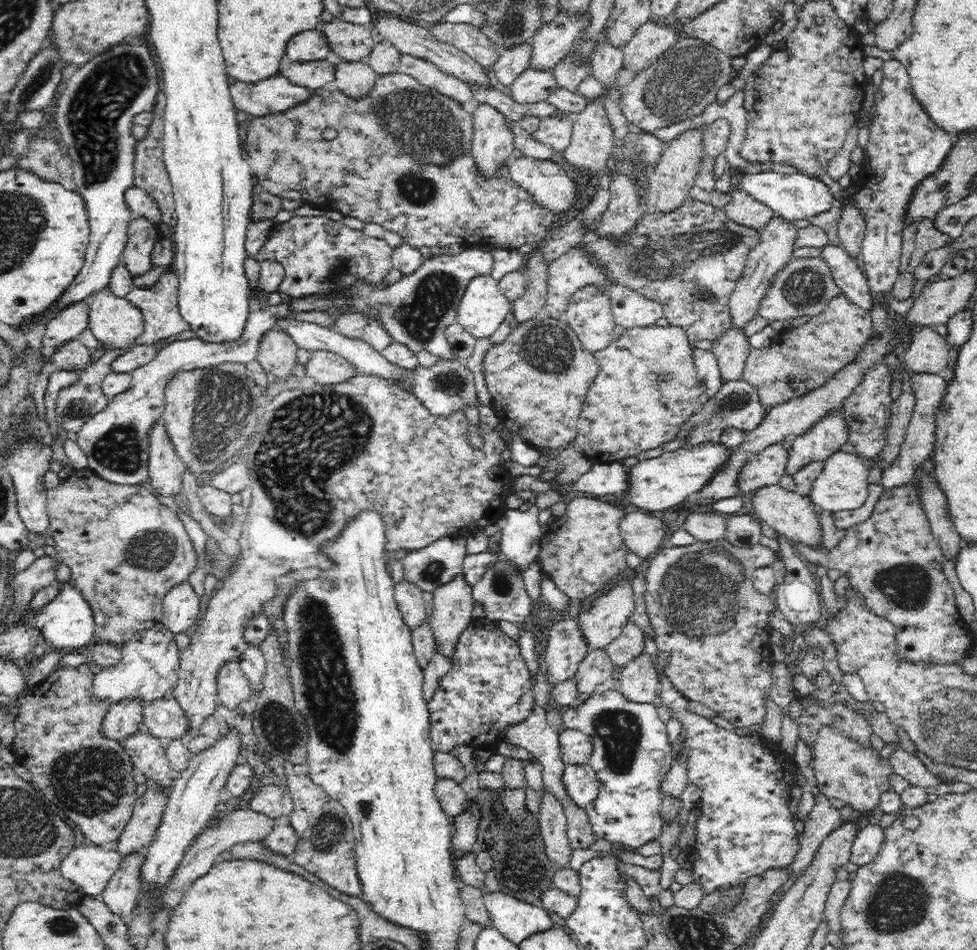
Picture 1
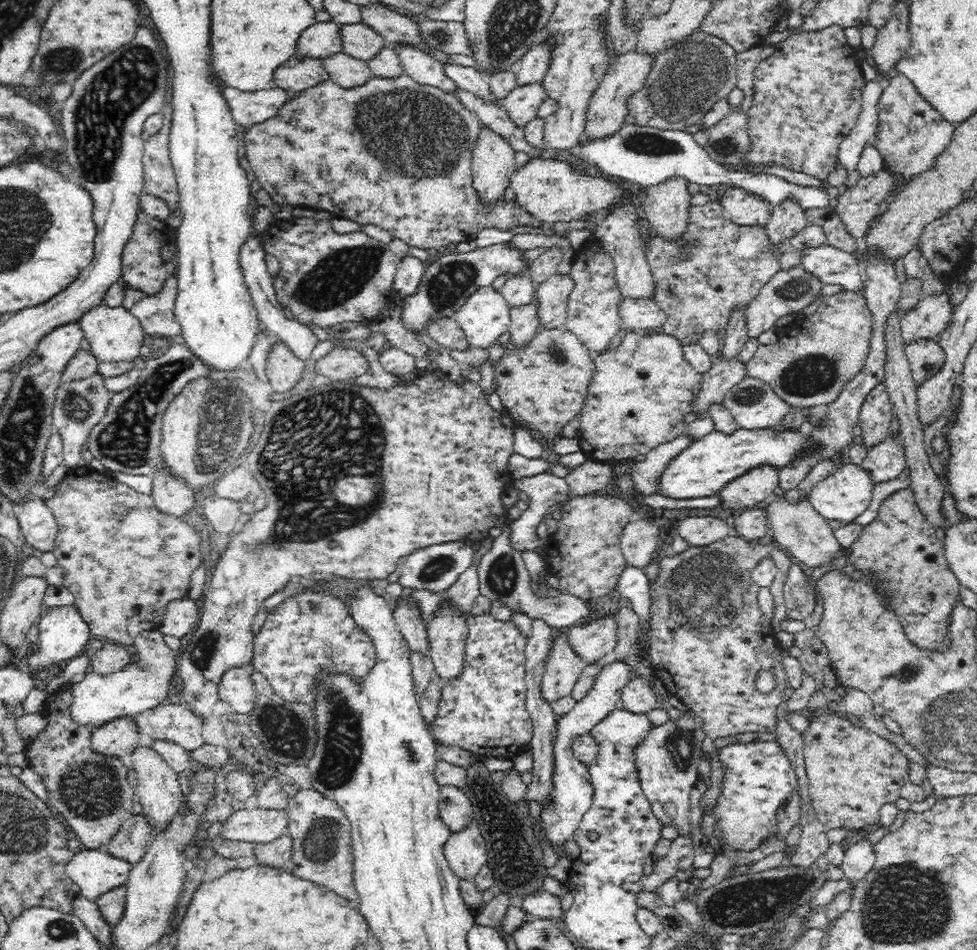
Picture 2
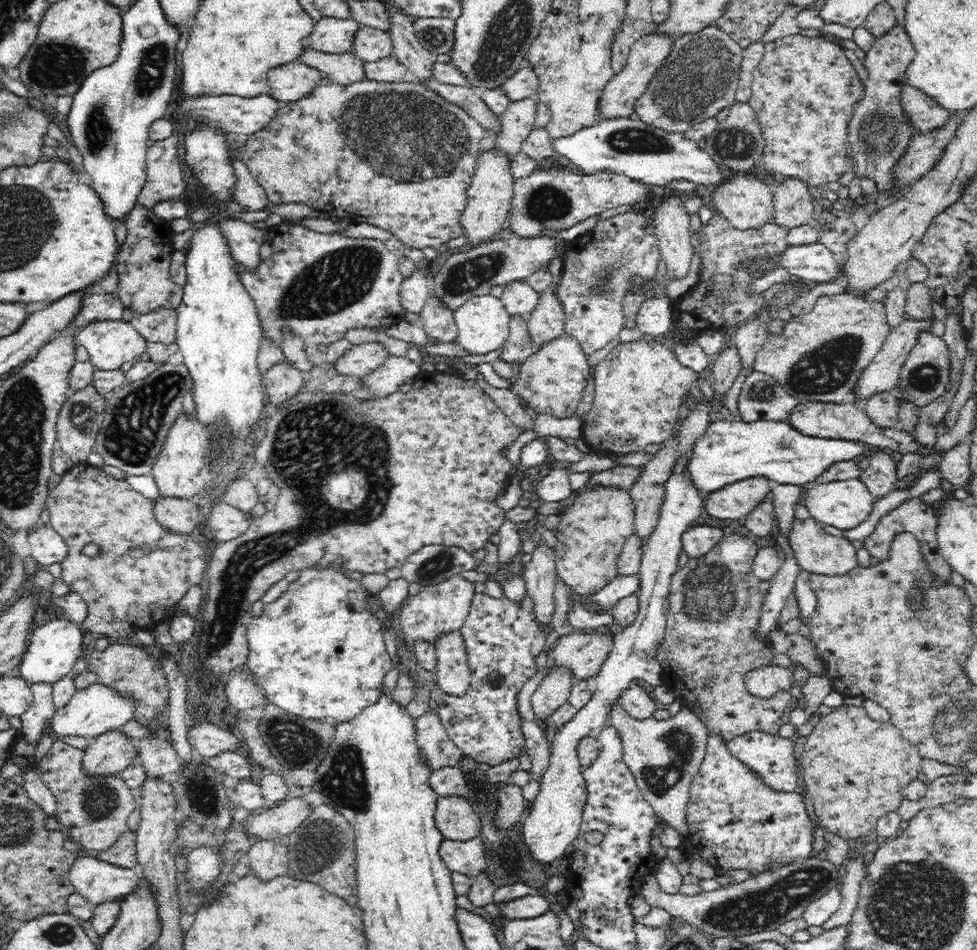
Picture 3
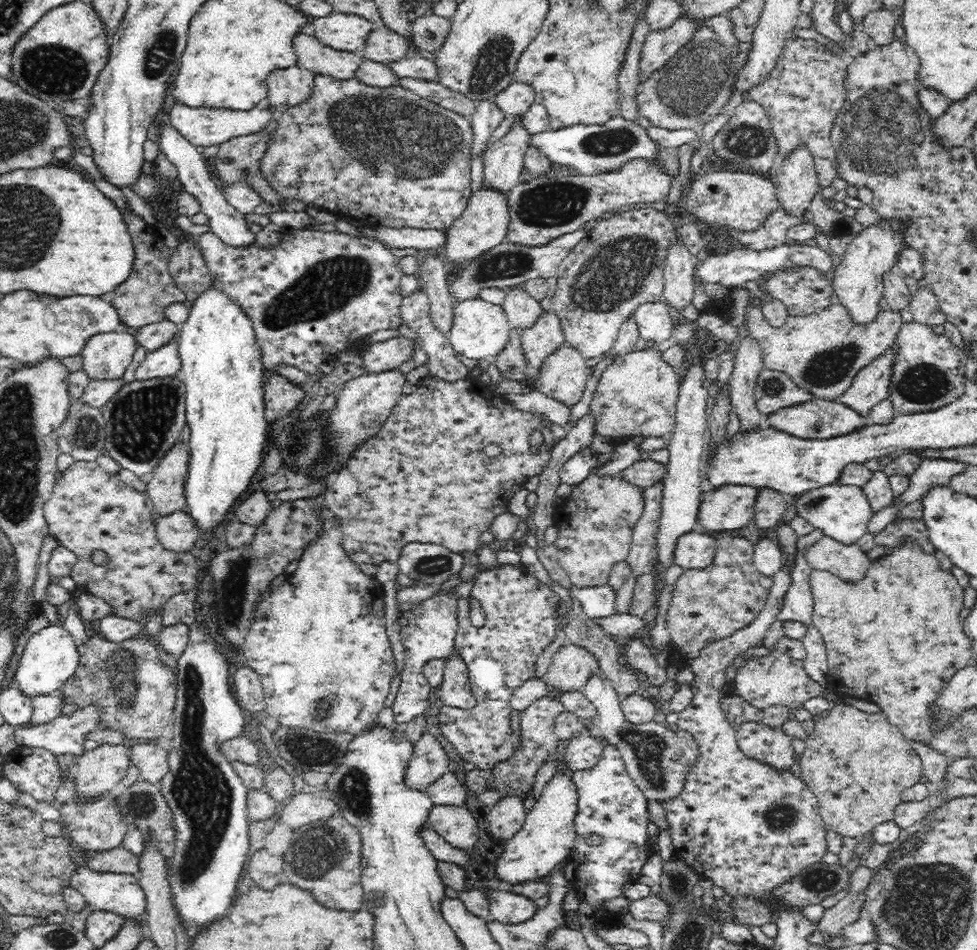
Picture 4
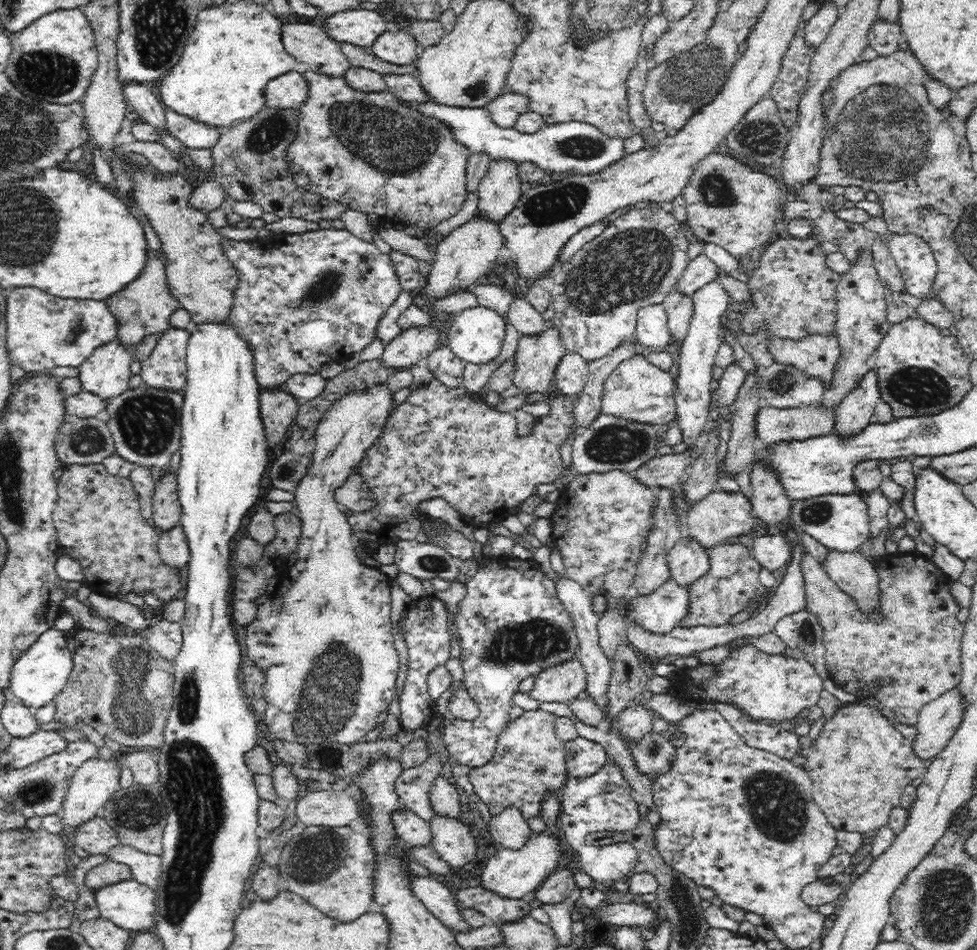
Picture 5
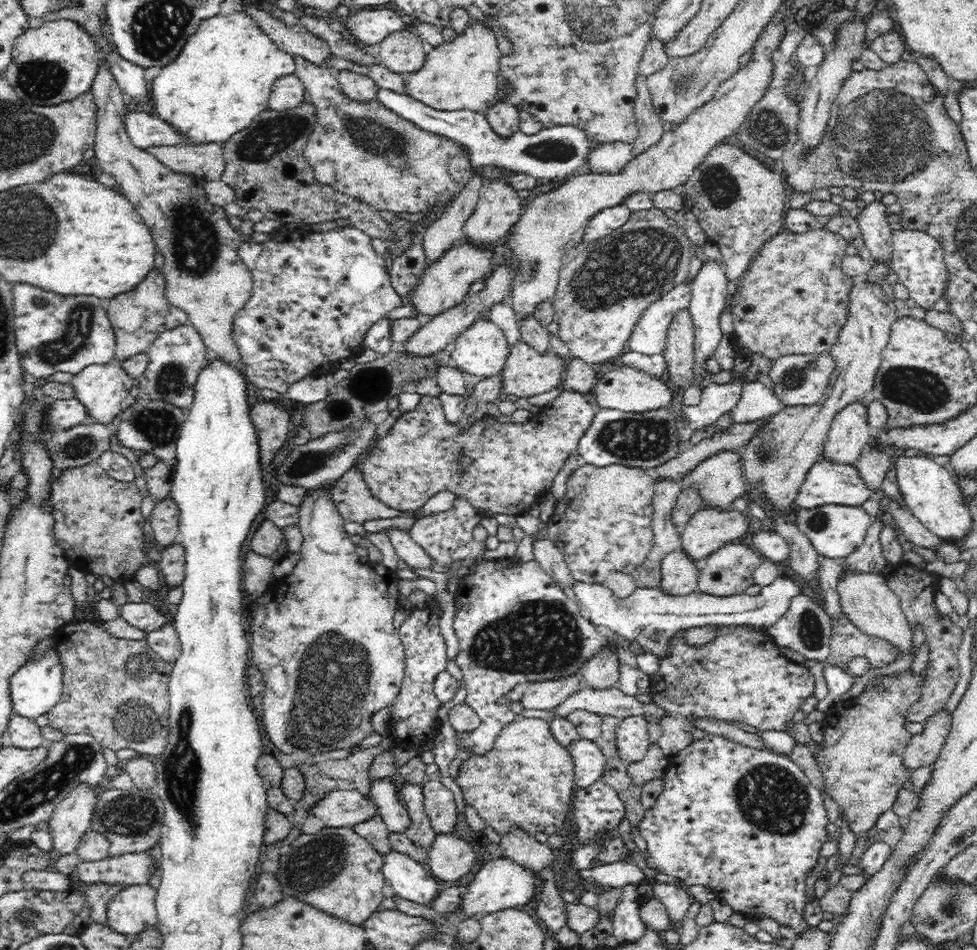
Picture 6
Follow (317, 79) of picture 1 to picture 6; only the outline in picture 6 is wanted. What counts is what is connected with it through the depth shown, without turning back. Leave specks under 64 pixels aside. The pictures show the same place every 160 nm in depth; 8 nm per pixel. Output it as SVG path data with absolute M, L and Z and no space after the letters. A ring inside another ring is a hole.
M293 73L278 78L272 84L268 106L272 110L286 110L296 108L302 101L306 100L305 86L302 81Z

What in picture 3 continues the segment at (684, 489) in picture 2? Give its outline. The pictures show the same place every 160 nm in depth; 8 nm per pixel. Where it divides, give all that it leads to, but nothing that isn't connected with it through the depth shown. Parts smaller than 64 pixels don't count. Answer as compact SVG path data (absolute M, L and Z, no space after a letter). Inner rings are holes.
M717 420L709 423L704 436L701 436L687 456L687 462L682 468L682 475L688 479L688 483L698 492L713 492L724 488L724 486L750 478L752 476L767 476L773 482L784 484L804 484L806 487L812 484L812 480L821 471L828 469L839 461L853 461L862 457L864 445L846 440L834 440L831 438L818 438L808 436L792 426L788 420L770 422L756 421L746 424L740 420L722 421Z

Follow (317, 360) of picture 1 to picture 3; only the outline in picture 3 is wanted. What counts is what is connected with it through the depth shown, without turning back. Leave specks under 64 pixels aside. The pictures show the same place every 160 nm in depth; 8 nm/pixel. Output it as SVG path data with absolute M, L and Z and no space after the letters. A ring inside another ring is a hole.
M378 343L353 345L340 358L332 363L330 370L335 375L343 374L346 378L360 378L372 374L384 362L388 353L380 349Z

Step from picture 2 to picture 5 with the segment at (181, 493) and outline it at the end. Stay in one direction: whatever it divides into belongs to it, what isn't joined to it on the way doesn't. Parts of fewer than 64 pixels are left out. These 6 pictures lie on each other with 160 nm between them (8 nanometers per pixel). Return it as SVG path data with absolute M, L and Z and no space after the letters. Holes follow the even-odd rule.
M181 524L170 530L159 530L157 547L162 562L168 566L183 567L189 561L189 544Z

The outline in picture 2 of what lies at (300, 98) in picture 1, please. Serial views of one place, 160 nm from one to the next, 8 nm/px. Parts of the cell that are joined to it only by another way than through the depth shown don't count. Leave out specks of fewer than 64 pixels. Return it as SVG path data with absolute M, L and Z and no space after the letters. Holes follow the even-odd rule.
M275 85L252 92L227 86L223 93L235 122L246 128L272 118L294 96L292 92Z

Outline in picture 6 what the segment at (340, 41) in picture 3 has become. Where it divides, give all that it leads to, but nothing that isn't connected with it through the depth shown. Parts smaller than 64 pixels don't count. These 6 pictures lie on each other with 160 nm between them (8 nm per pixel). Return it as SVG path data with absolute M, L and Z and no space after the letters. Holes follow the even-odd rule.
M362 8L352 11L341 19L351 36L361 44L370 45L382 42L388 34L401 32L407 26L404 18L391 9Z

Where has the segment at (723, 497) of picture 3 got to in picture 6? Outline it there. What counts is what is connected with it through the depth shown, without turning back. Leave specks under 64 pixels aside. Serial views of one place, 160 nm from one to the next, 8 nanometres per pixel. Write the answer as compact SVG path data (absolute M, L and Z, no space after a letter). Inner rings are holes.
M701 507L680 530L681 549L699 562L745 534L748 522L749 515L734 508Z

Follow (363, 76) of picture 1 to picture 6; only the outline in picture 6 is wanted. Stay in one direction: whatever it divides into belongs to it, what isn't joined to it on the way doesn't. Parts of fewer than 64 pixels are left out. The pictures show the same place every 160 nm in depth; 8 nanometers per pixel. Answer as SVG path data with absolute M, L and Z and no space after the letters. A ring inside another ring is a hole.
M252 4L242 5L242 11L257 21L257 25L280 50L292 56L304 57L315 65L328 66L328 58L332 54L324 38L312 34L303 25L289 26Z

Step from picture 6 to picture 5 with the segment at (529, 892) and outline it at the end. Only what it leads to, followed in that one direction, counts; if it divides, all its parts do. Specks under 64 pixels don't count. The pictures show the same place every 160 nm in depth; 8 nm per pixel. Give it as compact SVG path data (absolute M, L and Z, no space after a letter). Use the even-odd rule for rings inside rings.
M532 831L528 842L524 846L520 846L518 850L505 848L487 860L481 874L481 884L483 888L495 892L502 898L524 898L528 892L534 892L550 874L557 870L554 868L556 868L561 854L559 838L556 839L549 831L544 833Z

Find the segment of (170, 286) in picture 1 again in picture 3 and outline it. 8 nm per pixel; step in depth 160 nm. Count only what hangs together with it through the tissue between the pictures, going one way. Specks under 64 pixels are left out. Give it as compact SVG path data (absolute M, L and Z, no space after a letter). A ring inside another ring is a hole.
M160 306L155 310L134 314L130 323L150 342L169 344L177 337L177 310Z

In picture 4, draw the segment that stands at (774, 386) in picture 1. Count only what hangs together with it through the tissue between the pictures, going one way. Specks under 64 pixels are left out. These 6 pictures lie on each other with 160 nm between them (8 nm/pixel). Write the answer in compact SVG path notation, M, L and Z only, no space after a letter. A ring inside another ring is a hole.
M830 302L826 306L822 306L819 311L815 311L806 315L792 315L786 317L786 324L781 328L774 328L766 316L762 313L759 303L747 309L745 318L746 325L750 334L754 338L758 338L762 345L762 362L763 368L771 371L782 371L792 384L800 389L804 389L806 393L810 393L816 398L828 398L828 400L839 399L846 389L852 385L852 381L861 368L870 364L874 359L884 354L892 344L895 344L898 333L905 326L901 320L901 314L890 312L882 308L879 309L878 315L871 322L860 323L852 319L850 310L839 302Z

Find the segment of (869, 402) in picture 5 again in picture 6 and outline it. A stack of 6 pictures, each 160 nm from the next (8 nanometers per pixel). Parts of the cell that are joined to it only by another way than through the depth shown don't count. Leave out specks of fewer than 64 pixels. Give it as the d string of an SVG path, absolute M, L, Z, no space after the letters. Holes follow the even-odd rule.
M852 402L838 411L823 446L830 462L855 466L861 453L872 443L874 431L867 421L867 406Z

